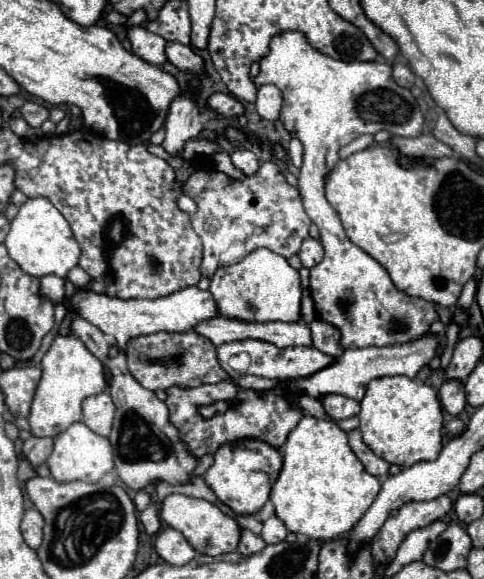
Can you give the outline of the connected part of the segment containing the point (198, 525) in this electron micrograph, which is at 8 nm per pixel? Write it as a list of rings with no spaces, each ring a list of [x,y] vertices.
[[[168,494],[162,500],[162,506],[160,506],[160,518],[170,528],[178,530],[198,554],[220,556],[220,554],[226,554],[226,552],[236,552],[236,546],[238,546],[238,540],[240,540],[238,522],[234,518],[226,516],[224,512],[220,512],[214,504],[210,504],[206,500],[190,498],[190,496],[184,496],[184,494]]]

